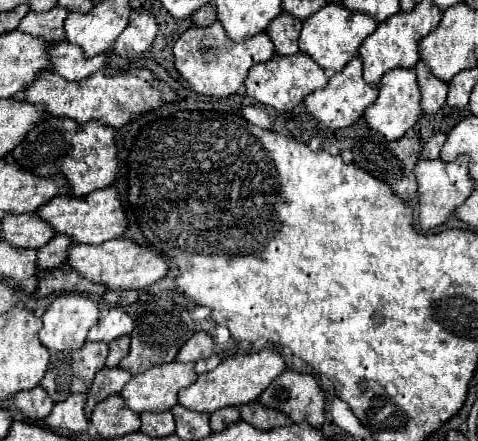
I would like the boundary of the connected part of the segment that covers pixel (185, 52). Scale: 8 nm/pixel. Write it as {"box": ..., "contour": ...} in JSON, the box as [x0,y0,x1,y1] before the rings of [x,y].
{"box":[173,22,275,98],"contour":[[[213,22],[211,26],[205,26],[205,28],[191,26],[187,32],[183,32],[181,38],[175,42],[173,54],[175,54],[177,72],[187,80],[187,84],[195,92],[199,92],[203,96],[225,98],[239,90],[239,86],[245,82],[251,66],[273,58],[275,46],[265,32],[259,36],[241,40],[241,42],[233,42],[223,32],[223,26],[219,22]]]}

